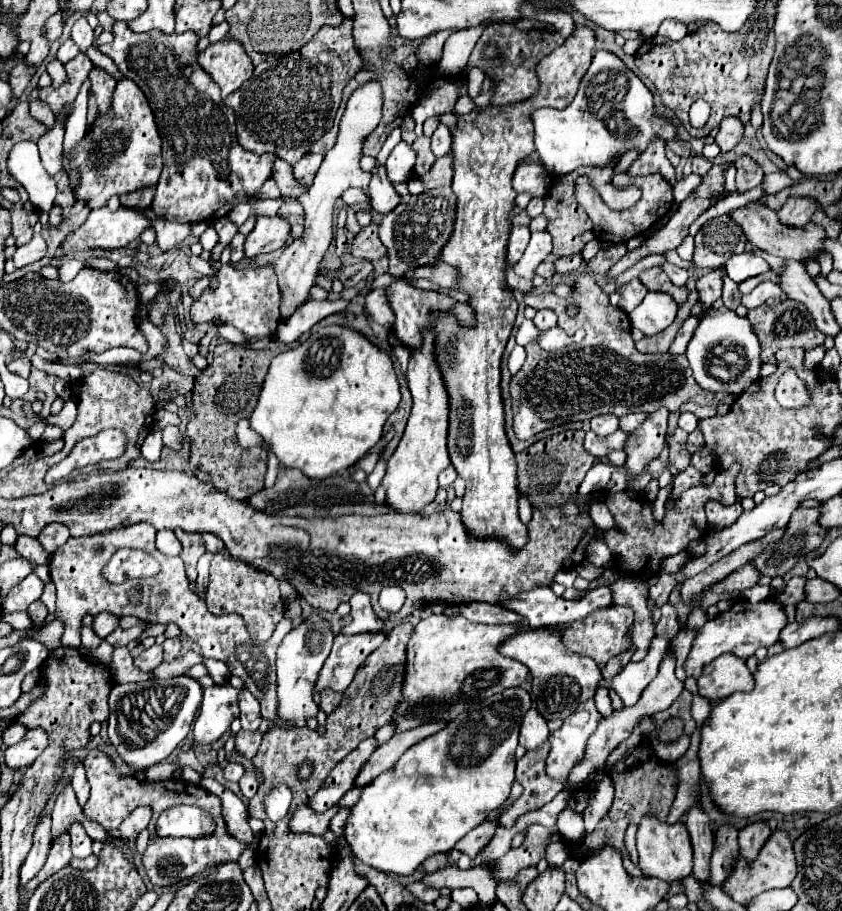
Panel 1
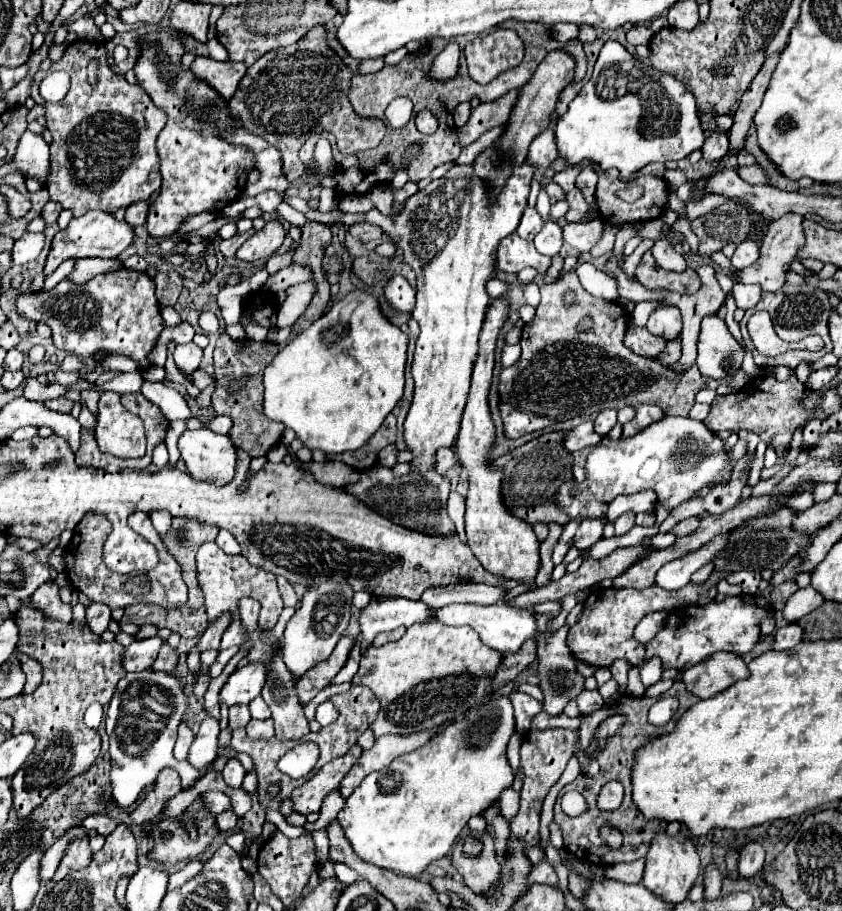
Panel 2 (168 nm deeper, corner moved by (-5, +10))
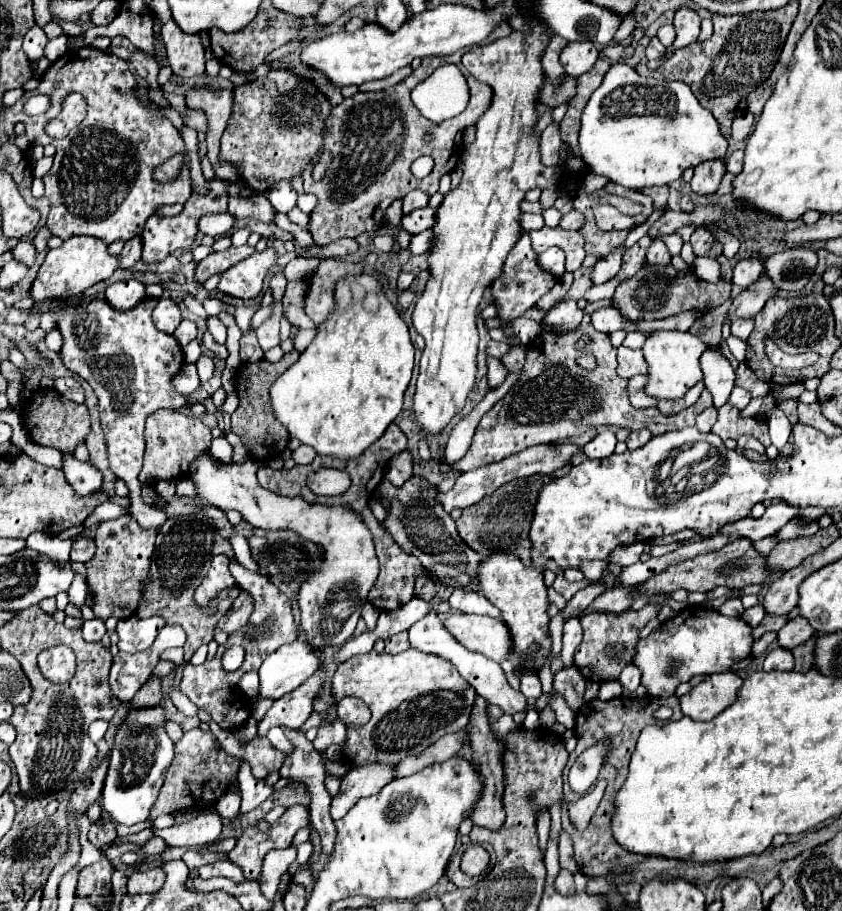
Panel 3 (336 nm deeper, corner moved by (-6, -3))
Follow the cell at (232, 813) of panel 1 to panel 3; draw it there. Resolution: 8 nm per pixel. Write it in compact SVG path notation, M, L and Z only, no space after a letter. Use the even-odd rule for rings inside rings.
M201 813L197 819L173 825L169 829L153 829L157 837L163 837L171 847L187 847L187 849L201 849L219 841L221 823L215 813Z

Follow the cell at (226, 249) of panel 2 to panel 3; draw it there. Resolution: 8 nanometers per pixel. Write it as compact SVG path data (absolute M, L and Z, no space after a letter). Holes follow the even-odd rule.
M243 245L243 247L229 247L221 253L211 253L209 257L205 257L195 271L195 279L199 283L205 283L211 275L215 273L225 273L229 267L233 267L235 263L243 261L245 257L249 257L255 249L251 245Z

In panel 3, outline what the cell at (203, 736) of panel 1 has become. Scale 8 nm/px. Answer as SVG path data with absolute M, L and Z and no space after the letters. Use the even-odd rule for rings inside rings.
M297 639L279 647L271 653L259 669L259 693L253 697L253 705L259 699L279 699L285 693L297 689L305 679L309 679L321 667L321 659L313 655L305 641Z

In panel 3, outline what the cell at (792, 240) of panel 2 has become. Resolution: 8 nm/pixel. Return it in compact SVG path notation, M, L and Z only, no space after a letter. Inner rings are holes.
M761 273L755 283L751 283L733 299L733 305L729 309L731 321L735 321L737 317L755 317L763 309L763 305L779 291L781 289L771 281L771 277L767 277L767 273Z

